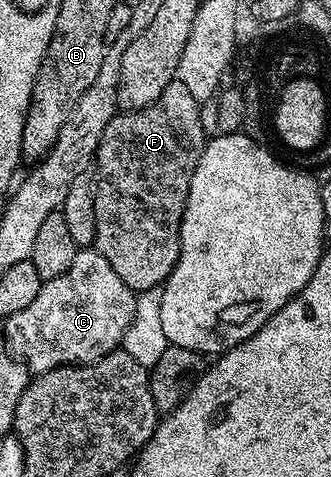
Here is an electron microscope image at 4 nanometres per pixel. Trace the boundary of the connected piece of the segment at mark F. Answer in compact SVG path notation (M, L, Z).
M177 80L171 82L169 88L165 88L165 92L161 92L161 96L157 96L157 100L153 100L153 104L149 104L140 110L125 110L115 113L113 120L109 120L109 124L105 127L105 132L101 136L99 151L93 159L95 211L97 212L97 232L95 233L94 249L98 250L101 256L105 256L105 260L109 260L109 264L113 267L113 272L117 272L117 276L121 276L121 280L125 280L128 288L136 292L162 287L163 283L167 281L167 278L173 272L173 268L179 265L181 220L184 217L183 213L187 205L189 188L192 186L193 172L197 168L197 164L201 162L201 152L205 145L205 137L203 138L203 114L199 110L202 110L201 104L193 96L193 92L189 92L189 88L185 88L185 84L181 84Z

